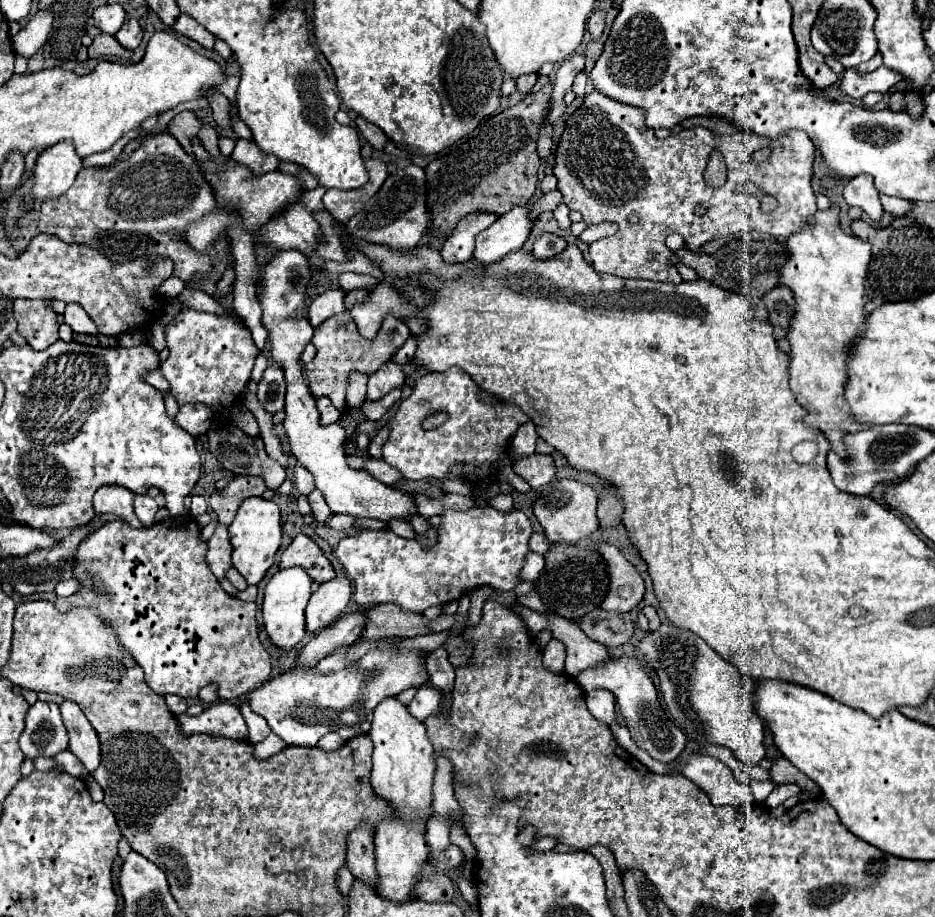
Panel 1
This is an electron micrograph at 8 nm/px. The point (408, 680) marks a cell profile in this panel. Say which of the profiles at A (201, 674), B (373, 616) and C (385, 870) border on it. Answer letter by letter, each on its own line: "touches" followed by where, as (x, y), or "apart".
A: touches (260, 686)
B: touches (374, 640)
C: touches (375, 707)

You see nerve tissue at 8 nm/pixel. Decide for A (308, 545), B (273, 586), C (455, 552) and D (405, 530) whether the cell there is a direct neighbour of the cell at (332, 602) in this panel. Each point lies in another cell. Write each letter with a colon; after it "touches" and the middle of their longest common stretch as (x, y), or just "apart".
A: touches (329, 579)
B: touches (304, 612)
C: touches (351, 585)
D: apart

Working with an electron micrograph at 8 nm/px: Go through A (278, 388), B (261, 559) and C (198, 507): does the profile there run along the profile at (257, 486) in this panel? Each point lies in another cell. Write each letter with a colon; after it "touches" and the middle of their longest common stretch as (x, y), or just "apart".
A: apart
B: touches (239, 505)
C: touches (208, 504)

